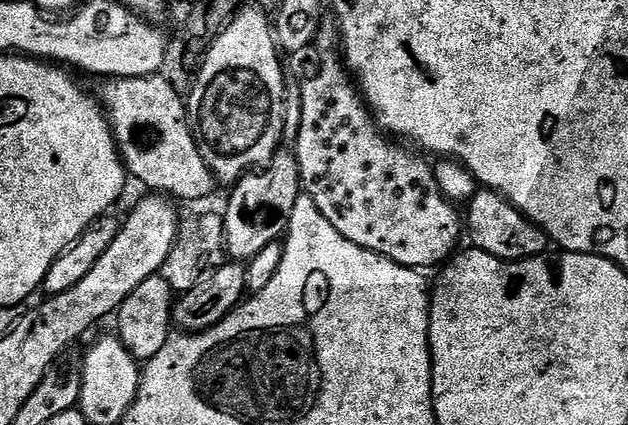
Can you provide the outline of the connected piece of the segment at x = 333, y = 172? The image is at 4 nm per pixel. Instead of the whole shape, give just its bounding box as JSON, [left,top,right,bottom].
[293,23,461,270]

